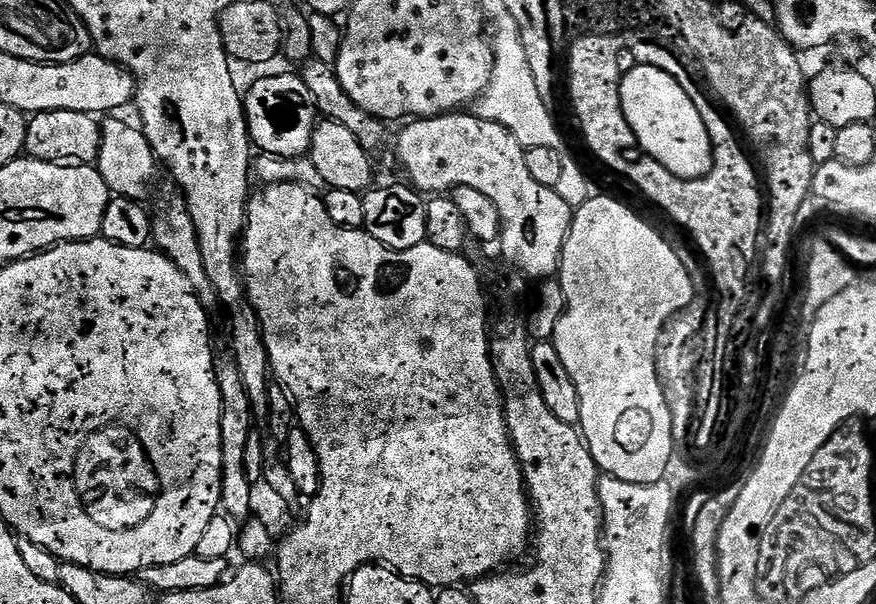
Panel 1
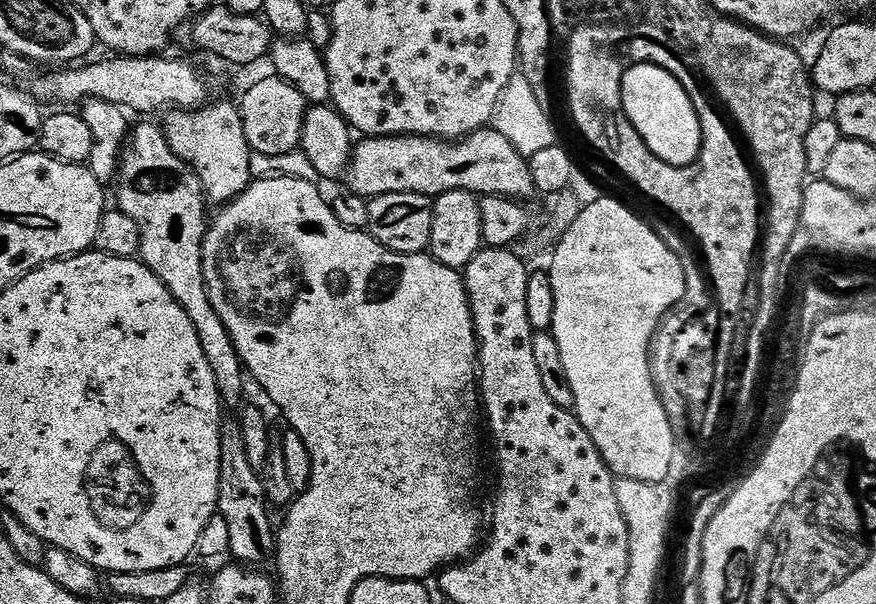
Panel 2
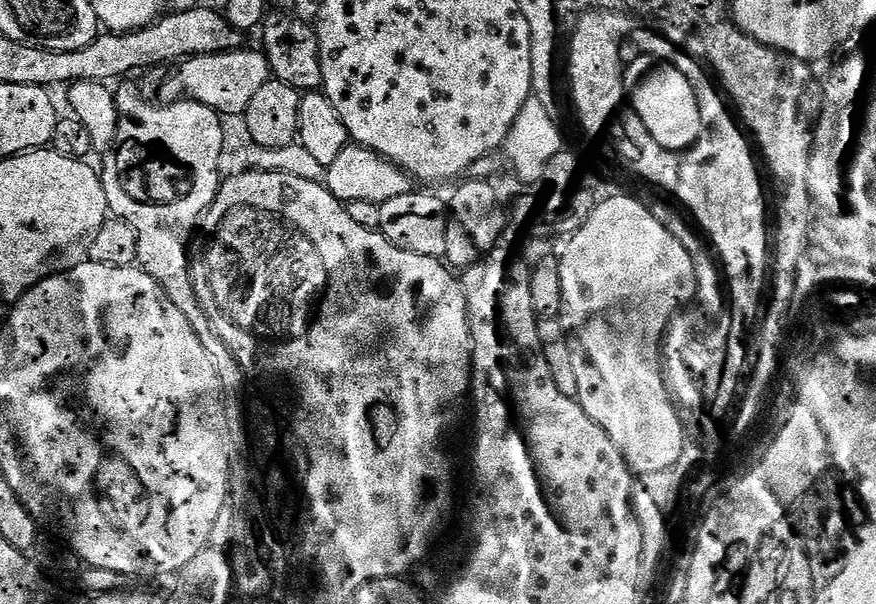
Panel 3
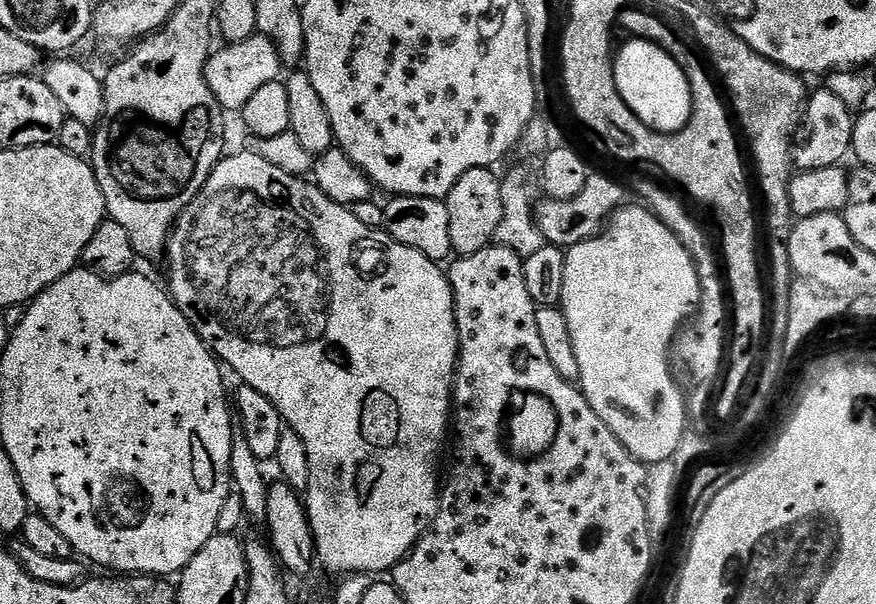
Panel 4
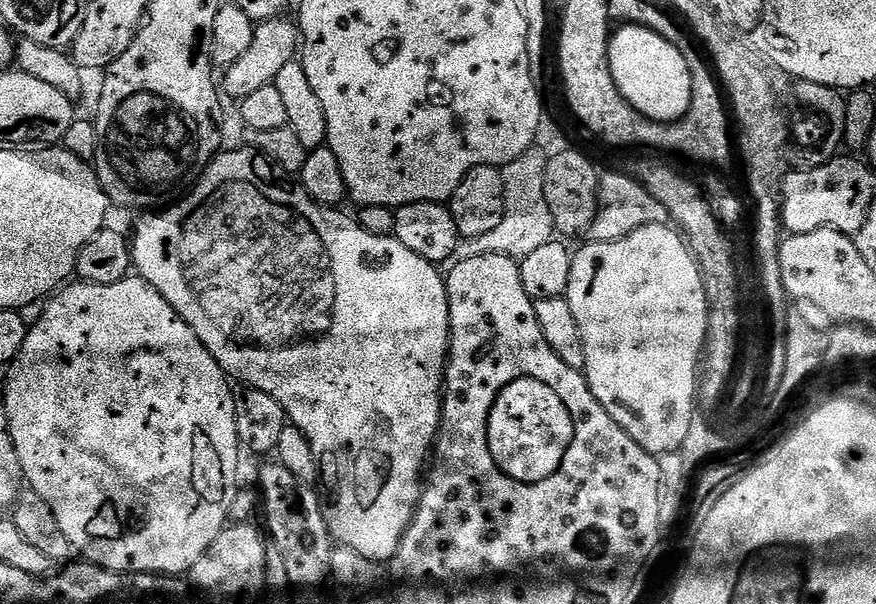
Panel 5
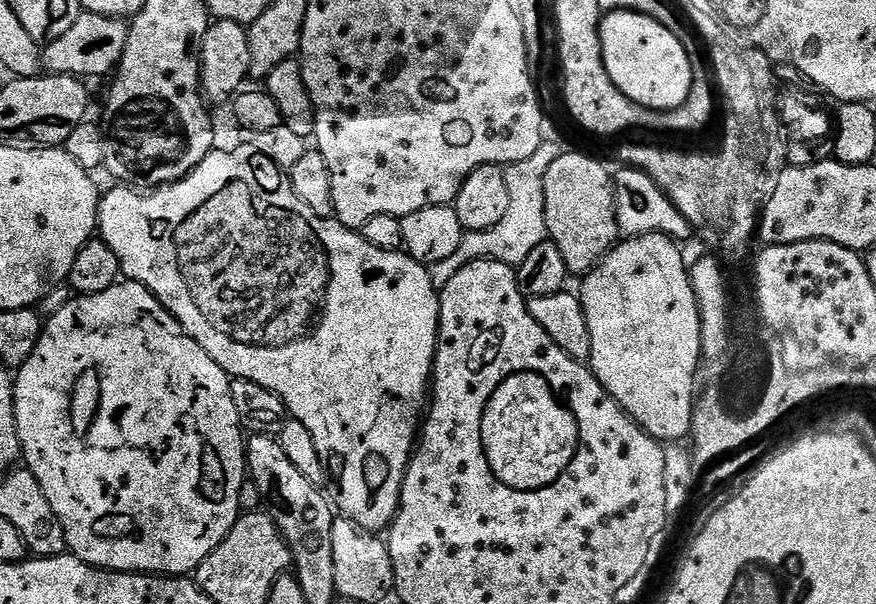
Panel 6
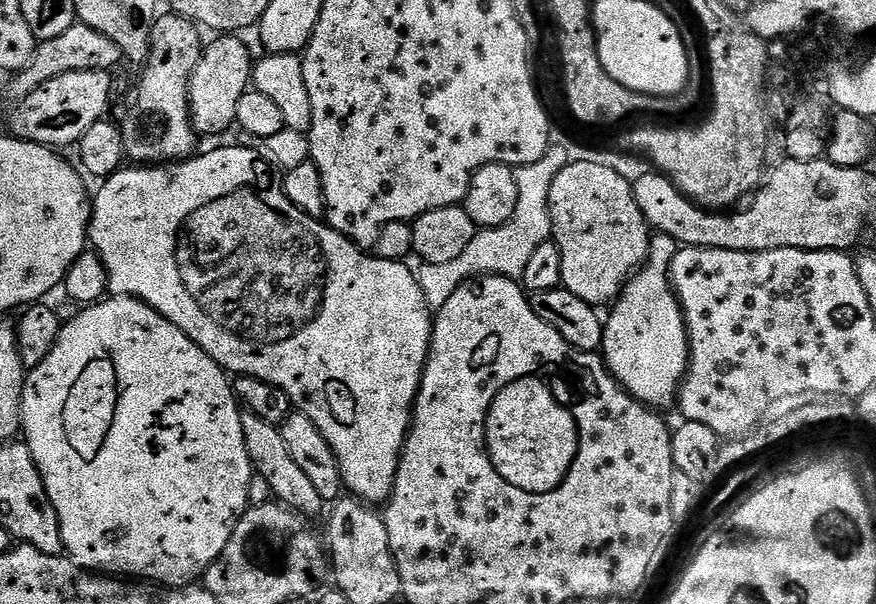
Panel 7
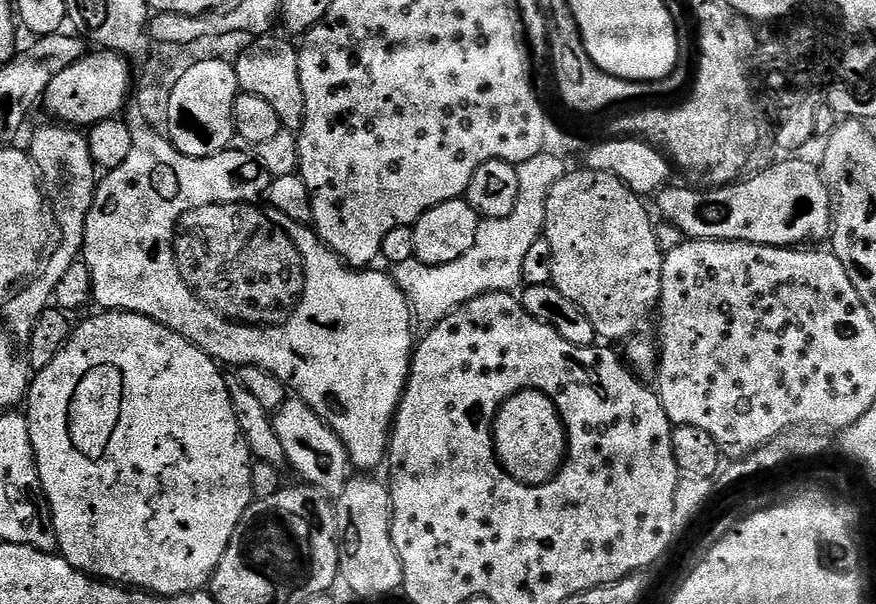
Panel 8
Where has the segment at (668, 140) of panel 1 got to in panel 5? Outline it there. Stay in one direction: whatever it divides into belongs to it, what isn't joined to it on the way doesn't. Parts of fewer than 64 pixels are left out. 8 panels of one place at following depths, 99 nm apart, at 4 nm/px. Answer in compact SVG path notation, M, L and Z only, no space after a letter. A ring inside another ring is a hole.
M620 26L611 33L610 71L626 102L644 117L671 124L694 107L694 81L685 53L648 26Z

